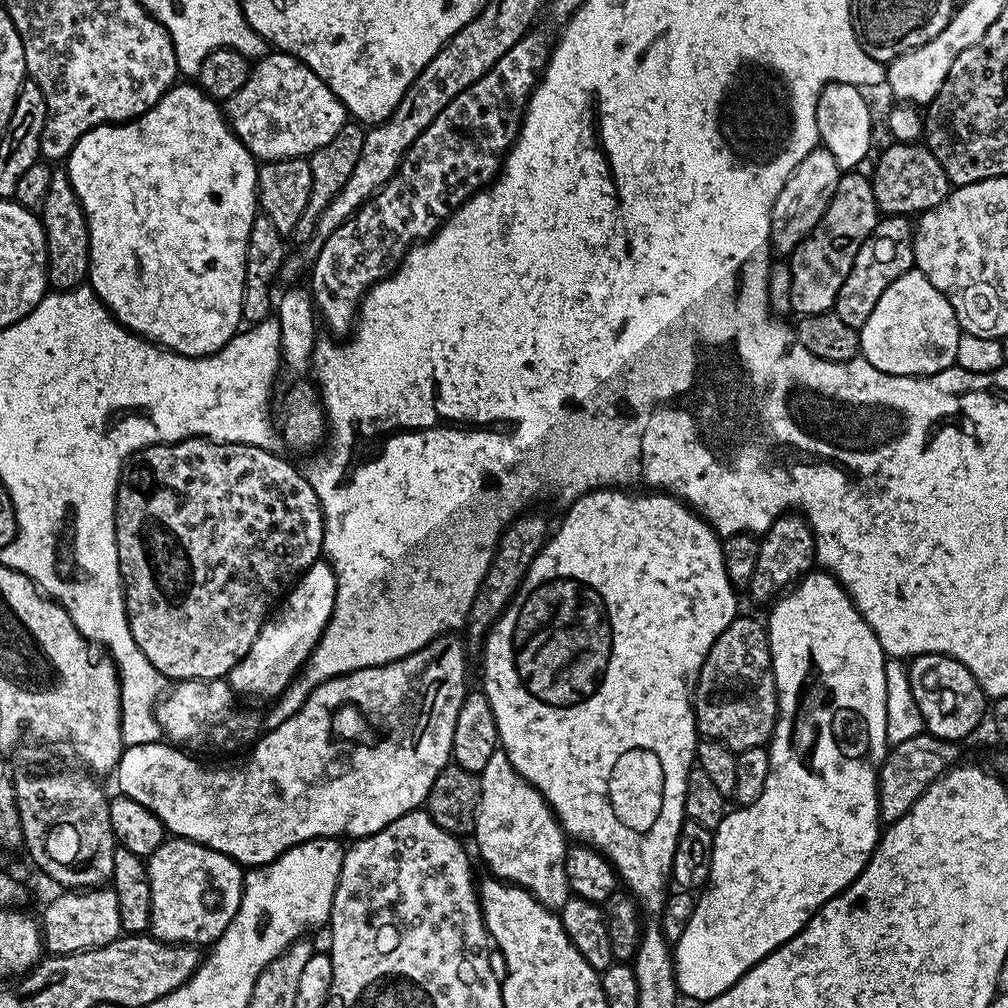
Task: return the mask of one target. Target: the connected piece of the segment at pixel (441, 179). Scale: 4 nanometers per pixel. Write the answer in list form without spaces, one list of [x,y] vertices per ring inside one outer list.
[[[539,30],[527,32],[522,39],[514,42],[514,46],[510,46],[510,50],[506,50],[506,54],[502,54],[502,58],[498,58],[498,62],[494,62],[494,66],[490,66],[490,70],[486,70],[486,74],[482,74],[478,82],[462,90],[462,94],[451,100],[446,110],[442,110],[442,114],[438,114],[438,118],[434,118],[434,122],[430,122],[430,126],[422,130],[420,137],[406,150],[388,183],[371,200],[360,205],[352,219],[338,226],[338,230],[334,230],[334,234],[330,234],[330,238],[325,240],[322,250],[310,264],[312,302],[323,327],[325,324],[332,332],[347,333],[353,327],[360,301],[368,289],[374,287],[379,280],[391,276],[413,244],[419,244],[439,230],[441,221],[436,220],[436,216],[451,216],[475,192],[489,187],[499,176],[502,161],[524,123],[528,100],[532,97],[536,83],[544,75],[548,57],[552,55],[553,43],[553,33],[551,36],[550,33]]]

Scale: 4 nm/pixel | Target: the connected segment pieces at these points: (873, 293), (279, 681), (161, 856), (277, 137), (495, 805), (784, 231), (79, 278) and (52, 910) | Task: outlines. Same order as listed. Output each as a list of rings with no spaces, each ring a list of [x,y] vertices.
[[[884,216],[877,219],[872,235],[866,237],[858,254],[854,258],[854,266],[850,266],[850,274],[846,274],[846,282],[842,282],[842,290],[838,290],[834,311],[846,326],[859,330],[870,318],[878,298],[882,298],[882,290],[890,286],[902,274],[913,271],[912,233],[913,225],[907,216]]]
[[[318,559],[275,605],[258,638],[254,638],[254,646],[250,646],[245,656],[228,672],[226,679],[233,691],[237,695],[248,694],[268,701],[283,696],[296,673],[308,661],[308,655],[316,649],[316,643],[322,638],[332,617],[335,601],[334,570],[327,559]]]
[[[179,838],[165,839],[164,844],[158,846],[158,850],[154,850],[152,856],[147,857],[146,863],[148,877],[150,878],[150,902],[152,903],[152,913],[150,914],[151,935],[155,936],[157,940],[165,940],[168,944],[187,944],[189,946],[211,946],[215,944],[220,939],[220,935],[230,926],[244,893],[245,873],[242,871],[241,865],[237,864],[235,860],[231,860],[226,854],[222,854],[213,848],[207,848],[205,844],[195,844],[193,840]]]
[[[272,50],[251,65],[246,86],[226,101],[226,119],[251,156],[267,162],[291,156],[311,157],[342,130],[346,109],[310,66],[289,52]]]
[[[498,750],[486,762],[486,770],[480,777],[480,801],[476,815],[474,841],[484,864],[497,880],[517,884],[525,888],[538,902],[558,910],[570,899],[566,882],[566,833],[556,821],[556,815],[533,784],[526,782],[510,762],[510,758]]]
[[[818,146],[794,166],[794,174],[786,178],[782,186],[782,194],[774,198],[774,206],[770,210],[768,223],[768,243],[773,253],[781,252],[781,257],[791,257],[800,243],[818,226],[822,214],[826,214],[826,206],[830,206],[830,198],[834,198],[834,190],[838,190],[838,182],[842,175],[838,162],[826,147]]]
[[[53,171],[44,209],[38,215],[44,226],[46,250],[48,251],[48,288],[57,292],[65,292],[71,288],[81,287],[88,280],[88,263],[90,262],[88,215],[80,204],[80,199],[70,182],[67,171]]]
[[[110,886],[87,890],[64,890],[44,908],[42,916],[42,944],[51,955],[65,956],[106,946],[120,939],[120,915],[118,898]]]

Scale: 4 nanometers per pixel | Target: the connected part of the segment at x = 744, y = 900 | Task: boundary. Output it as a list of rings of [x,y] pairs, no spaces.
[[[813,570],[784,593],[779,600],[771,605],[766,627],[768,645],[772,655],[772,669],[776,679],[776,728],[767,745],[770,754],[770,774],[766,774],[766,786],[762,794],[754,802],[733,807],[722,818],[722,822],[714,829],[714,858],[712,873],[706,887],[699,893],[694,914],[690,914],[690,923],[686,926],[682,938],[674,941],[674,963],[676,966],[676,986],[681,997],[689,996],[692,1000],[703,1002],[721,996],[730,986],[734,986],[746,975],[757,962],[764,960],[776,948],[781,948],[786,941],[794,938],[806,926],[806,922],[830,898],[846,891],[856,881],[858,874],[870,862],[872,851],[880,843],[882,825],[878,810],[878,794],[876,781],[880,779],[880,764],[888,755],[890,742],[886,738],[886,670],[884,669],[885,654],[874,630],[870,630],[862,614],[848,597],[848,592],[837,582],[835,576],[827,570]]]

